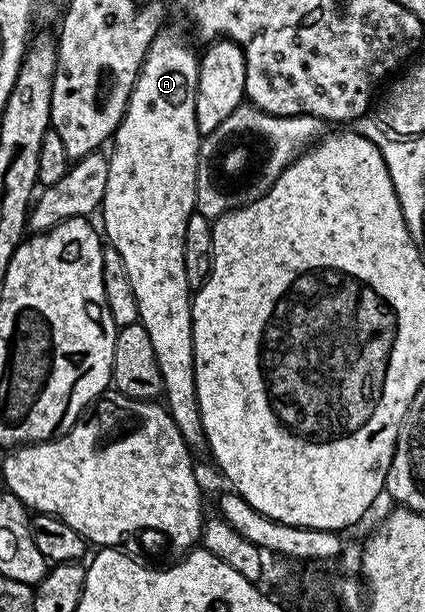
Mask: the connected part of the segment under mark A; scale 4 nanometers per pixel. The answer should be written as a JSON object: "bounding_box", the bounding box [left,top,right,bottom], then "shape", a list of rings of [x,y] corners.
{"bounding_box":[101,34,204,450],"shape":[[[166,34],[156,37],[143,60],[143,67],[139,70],[139,76],[135,79],[135,89],[131,91],[131,97],[127,103],[127,109],[123,120],[119,123],[119,129],[115,131],[113,145],[115,149],[109,152],[107,165],[109,166],[109,182],[105,186],[105,198],[101,205],[101,232],[106,243],[121,254],[121,262],[125,262],[125,270],[129,270],[129,282],[133,282],[133,294],[137,294],[137,310],[139,311],[139,323],[149,330],[149,339],[153,342],[153,354],[157,354],[157,366],[161,366],[161,378],[163,379],[163,391],[165,393],[165,407],[171,413],[173,422],[177,422],[177,430],[185,438],[187,447],[198,450],[204,447],[203,423],[199,421],[199,403],[197,402],[197,382],[195,381],[195,359],[193,358],[193,330],[191,329],[191,301],[193,290],[187,285],[185,278],[185,226],[189,218],[196,211],[195,187],[198,178],[198,150],[201,133],[197,126],[197,82],[199,81],[200,57],[179,38],[171,38]]]}

